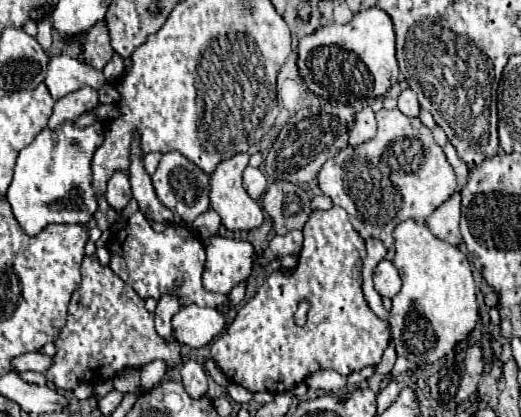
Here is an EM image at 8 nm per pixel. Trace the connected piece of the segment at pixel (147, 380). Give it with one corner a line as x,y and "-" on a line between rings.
155,360
147,366
143,366
141,368
141,386
135,390
135,394
141,396
143,390
151,390
153,386
157,386
161,382
161,378
165,376
165,372
167,372
167,364
161,360

